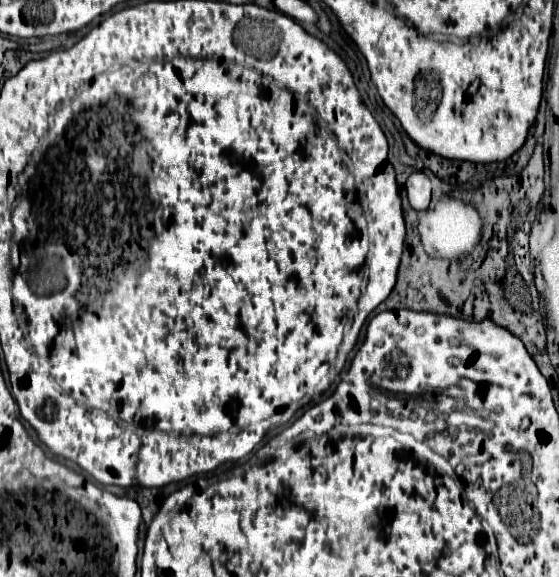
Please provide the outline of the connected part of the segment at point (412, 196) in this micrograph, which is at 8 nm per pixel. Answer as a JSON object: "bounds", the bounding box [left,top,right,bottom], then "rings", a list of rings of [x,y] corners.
{"bounds":[405,172,431,210],"rings":[[[413,172],[405,182],[405,190],[407,190],[407,198],[413,210],[425,210],[429,206],[431,182],[423,174]]]}

